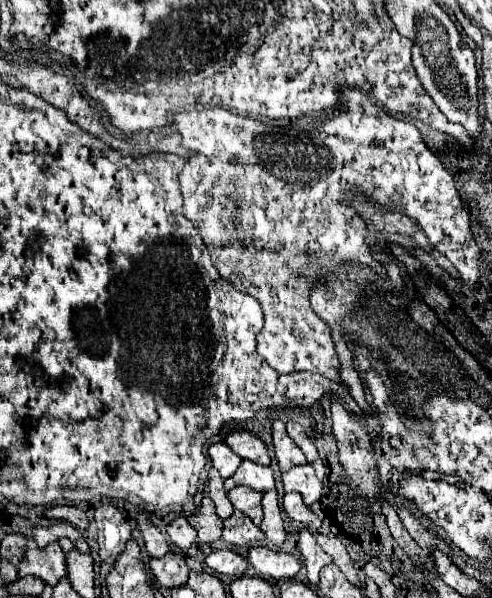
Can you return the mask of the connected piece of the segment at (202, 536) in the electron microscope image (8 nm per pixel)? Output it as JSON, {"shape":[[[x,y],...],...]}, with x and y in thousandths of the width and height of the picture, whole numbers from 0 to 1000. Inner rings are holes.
{"shape":[[[413,833],[404,853],[388,860],[380,873],[400,886],[400,906],[437,906],[449,900],[453,870],[437,860],[437,846],[425,833]]]}

